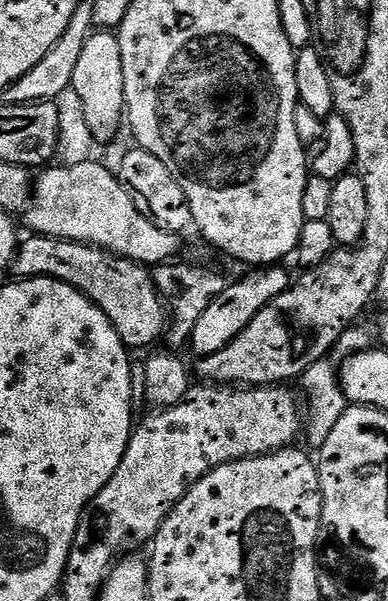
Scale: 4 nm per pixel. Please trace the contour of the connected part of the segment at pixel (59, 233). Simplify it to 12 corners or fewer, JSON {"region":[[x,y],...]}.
{"region":[[92,158],[49,166],[23,212],[38,236],[146,266],[182,237],[143,218]]}

